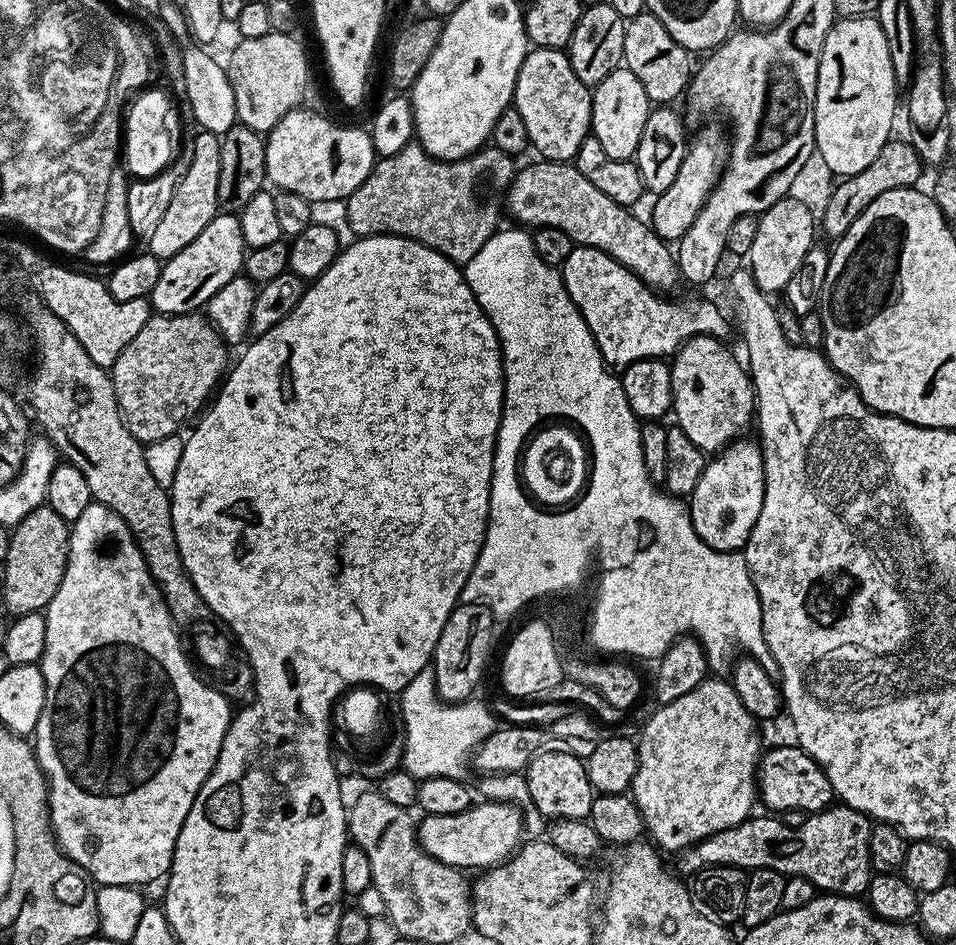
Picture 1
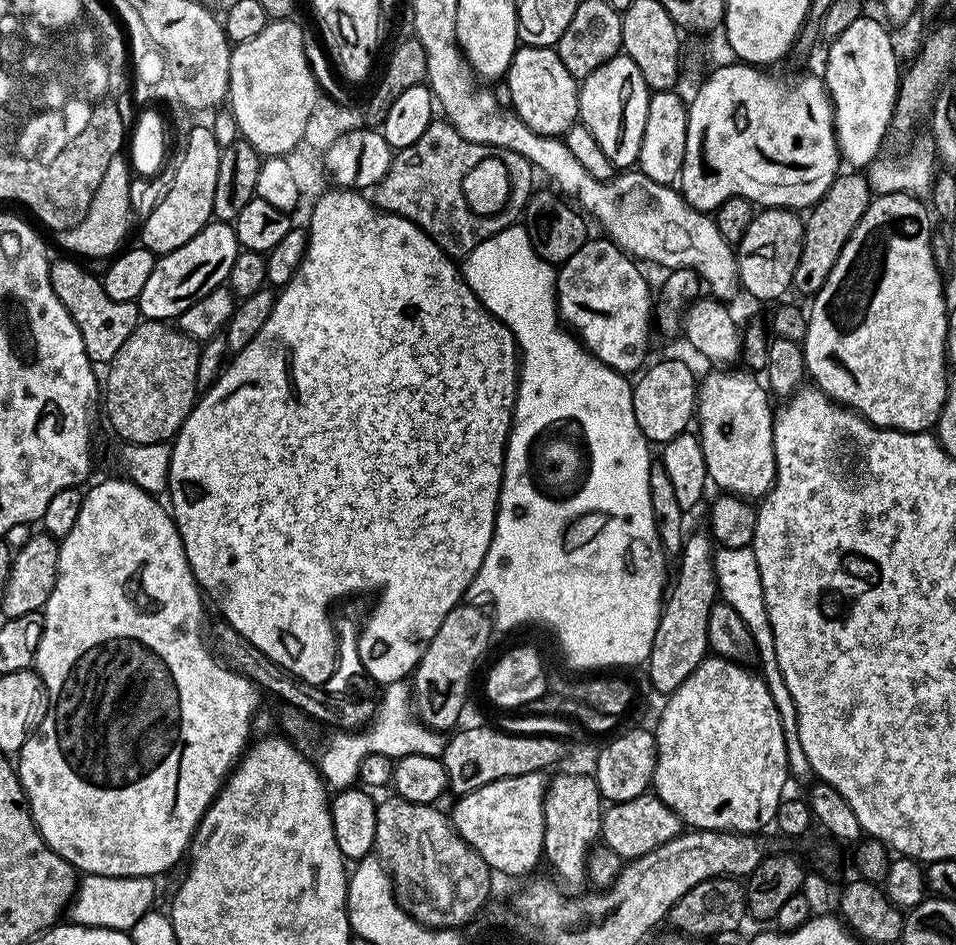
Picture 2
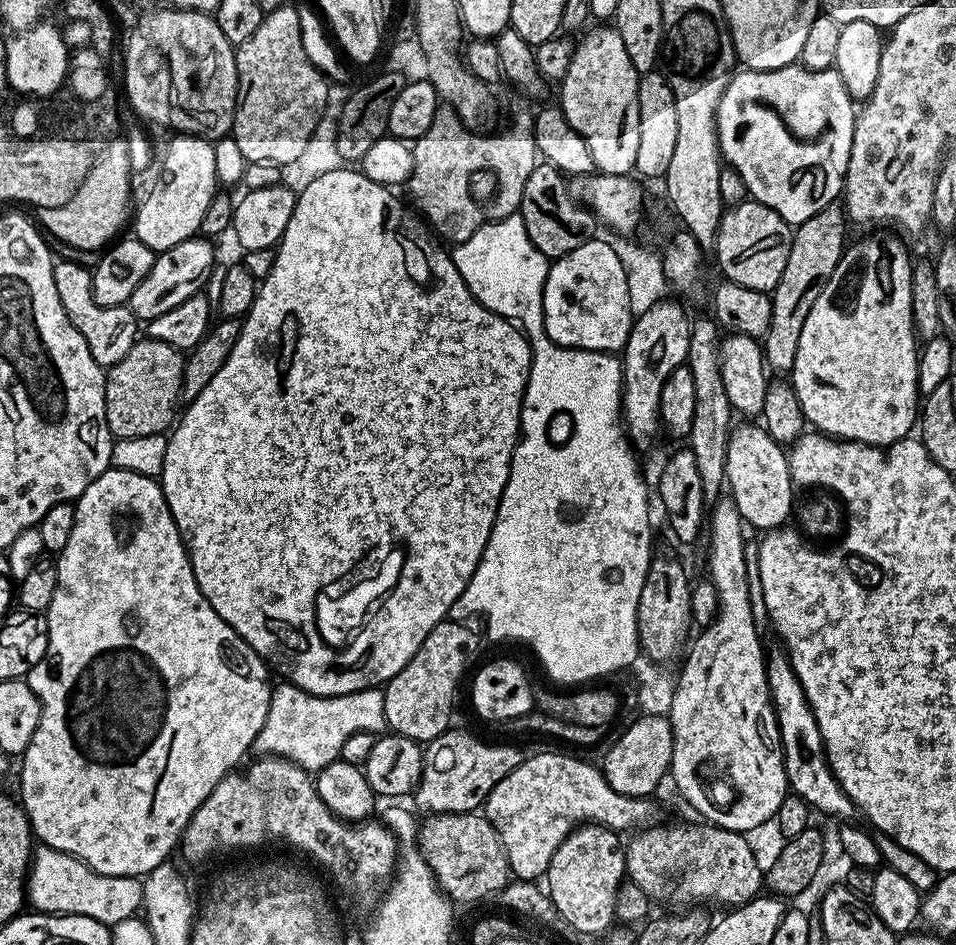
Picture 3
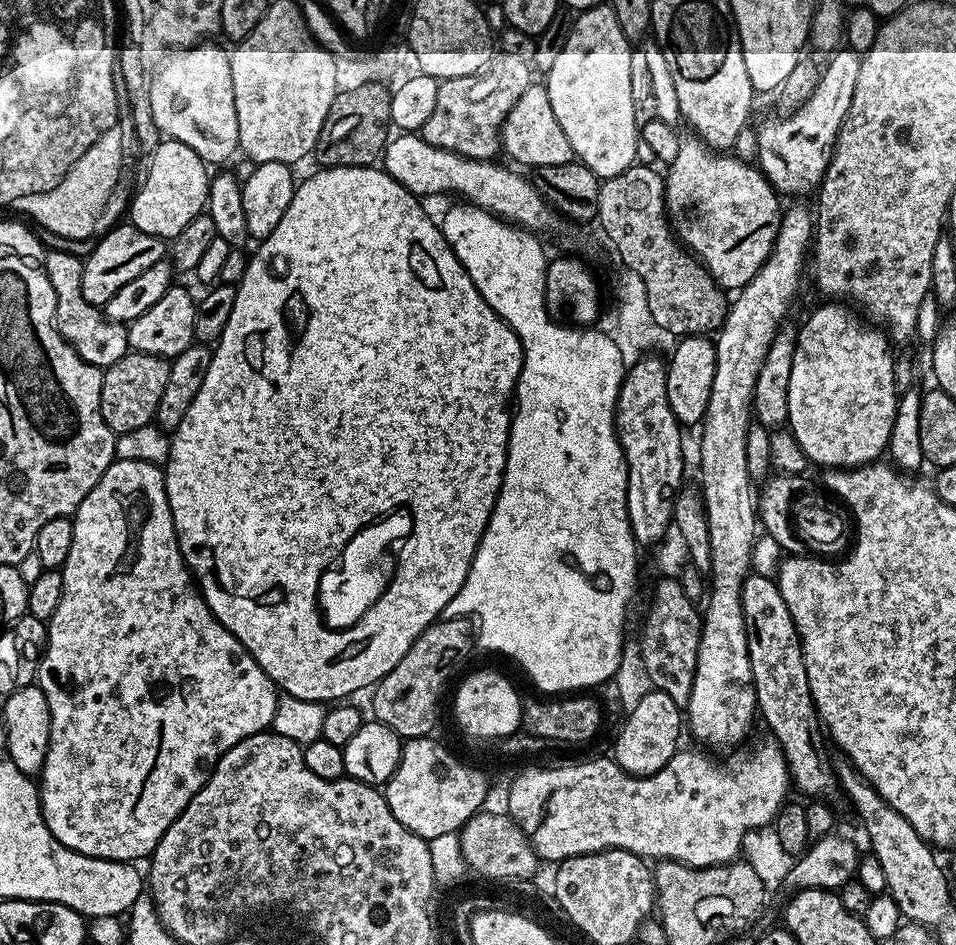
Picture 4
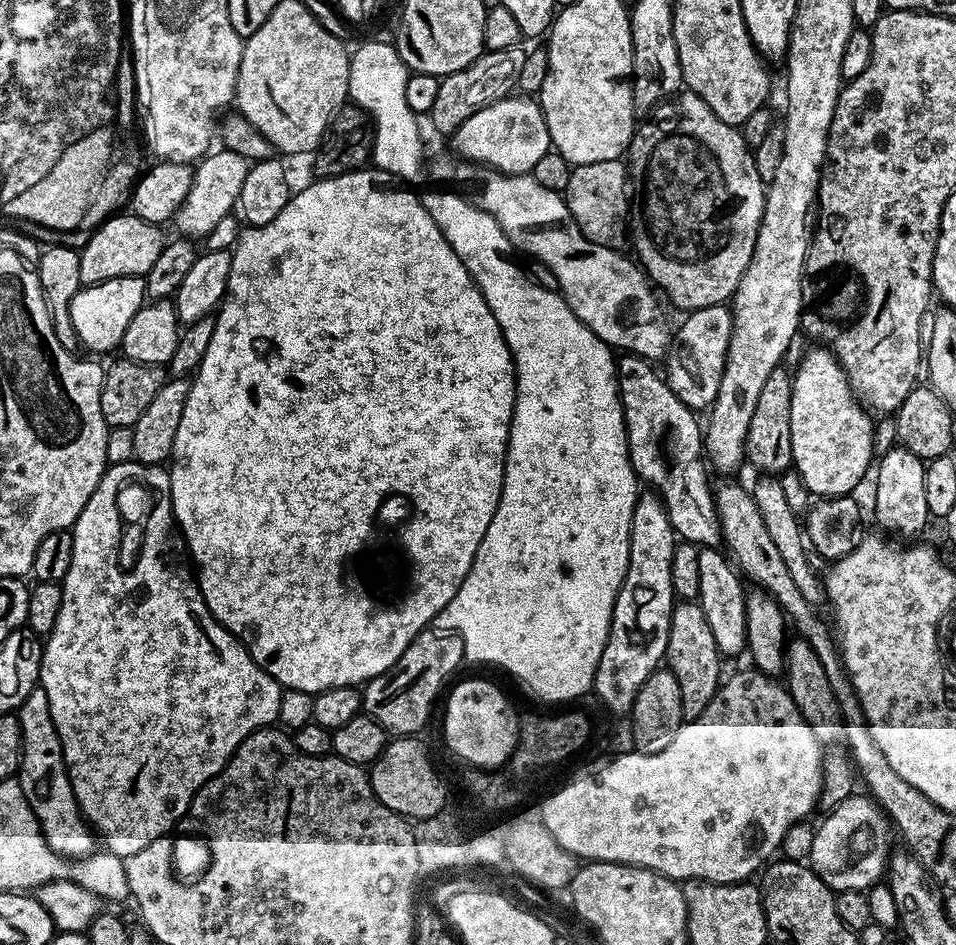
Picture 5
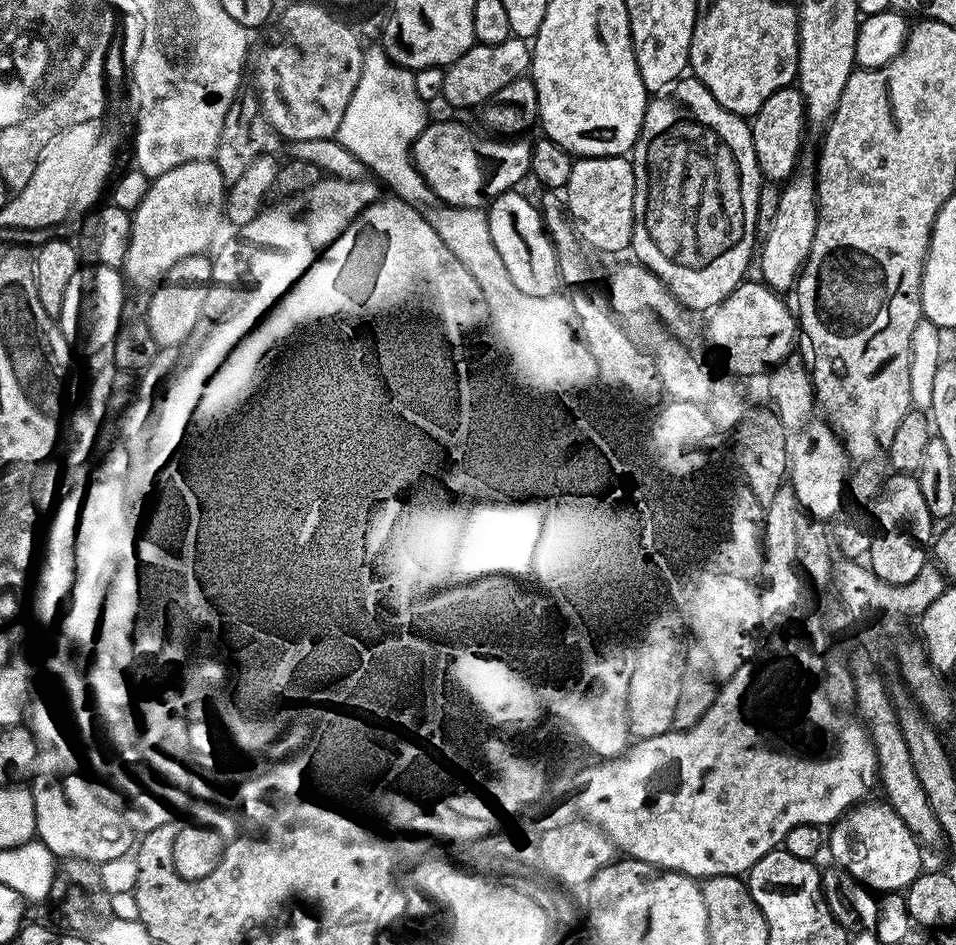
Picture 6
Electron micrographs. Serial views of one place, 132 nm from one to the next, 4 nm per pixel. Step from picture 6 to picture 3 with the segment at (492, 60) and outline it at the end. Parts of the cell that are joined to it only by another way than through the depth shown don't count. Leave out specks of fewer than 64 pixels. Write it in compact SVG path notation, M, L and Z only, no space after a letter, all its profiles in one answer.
M441 103L434 114L434 122L430 122L430 130L426 130L426 134L411 145L412 173L406 181L407 199L410 204L412 199L411 207L423 217L433 233L452 246L466 242L474 230L486 223L486 215L480 209L479 202L472 197L472 188L468 185L475 172L483 168L496 172L494 216L501 220L519 213L526 178L530 178L530 170L534 170L538 163L536 137L529 117L528 120L524 116L518 117L497 136L480 135L484 134L463 124L451 106Z

